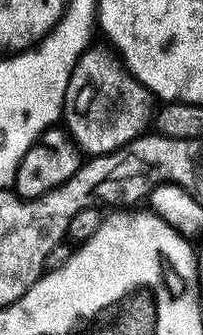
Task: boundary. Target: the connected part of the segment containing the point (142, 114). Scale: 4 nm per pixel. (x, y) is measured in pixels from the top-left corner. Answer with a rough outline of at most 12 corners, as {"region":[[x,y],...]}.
{"region":[[88,48],[61,122],[84,155],[148,129],[153,95],[114,53]]}

